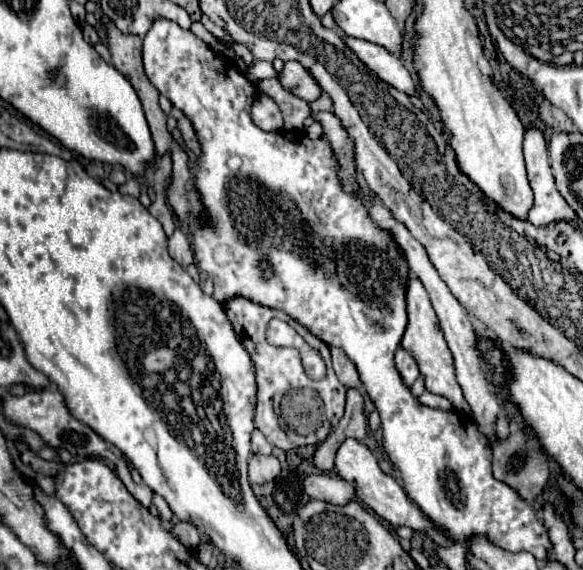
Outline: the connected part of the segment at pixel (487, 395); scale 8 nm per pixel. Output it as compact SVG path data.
M375 201L375 203L371 205L371 217L375 217L375 221L377 221L383 229L387 229L387 231L393 233L395 241L399 243L399 247L403 249L403 253L405 253L405 257L407 257L407 261L409 261L409 265L411 265L413 275L415 275L417 279L421 279L421 283L425 285L425 289L427 289L427 293L429 293L429 297L431 297L431 303L433 303L433 307L435 307L435 313L437 313L437 317L439 317L439 325L441 325L441 329L443 329L445 341L447 341L447 345L449 345L449 349L451 349L451 355L453 355L453 359L455 359L457 383L461 385L463 395L465 395L467 403L471 405L471 411L473 411L473 417L475 417L475 421L477 421L479 431L481 431L481 433L487 433L487 437L489 437L489 441L491 441L491 445L493 445L495 439L497 439L497 437L495 437L495 419L497 419L497 415L499 415L501 401L499 401L495 389L493 389L491 383L489 383L489 377L487 377L487 371L485 371L485 365L483 365L485 361L483 361L483 357L481 357L481 353L479 353L479 341L477 341L477 335L475 335L475 327L473 327L473 321L471 321L467 309L455 299L455 295L449 291L449 287L445 285L445 281L439 277L437 269L435 269L433 263L429 261L427 251L423 249L423 245L407 231L407 227L405 227L403 223L395 221L393 215L391 215L379 201Z

